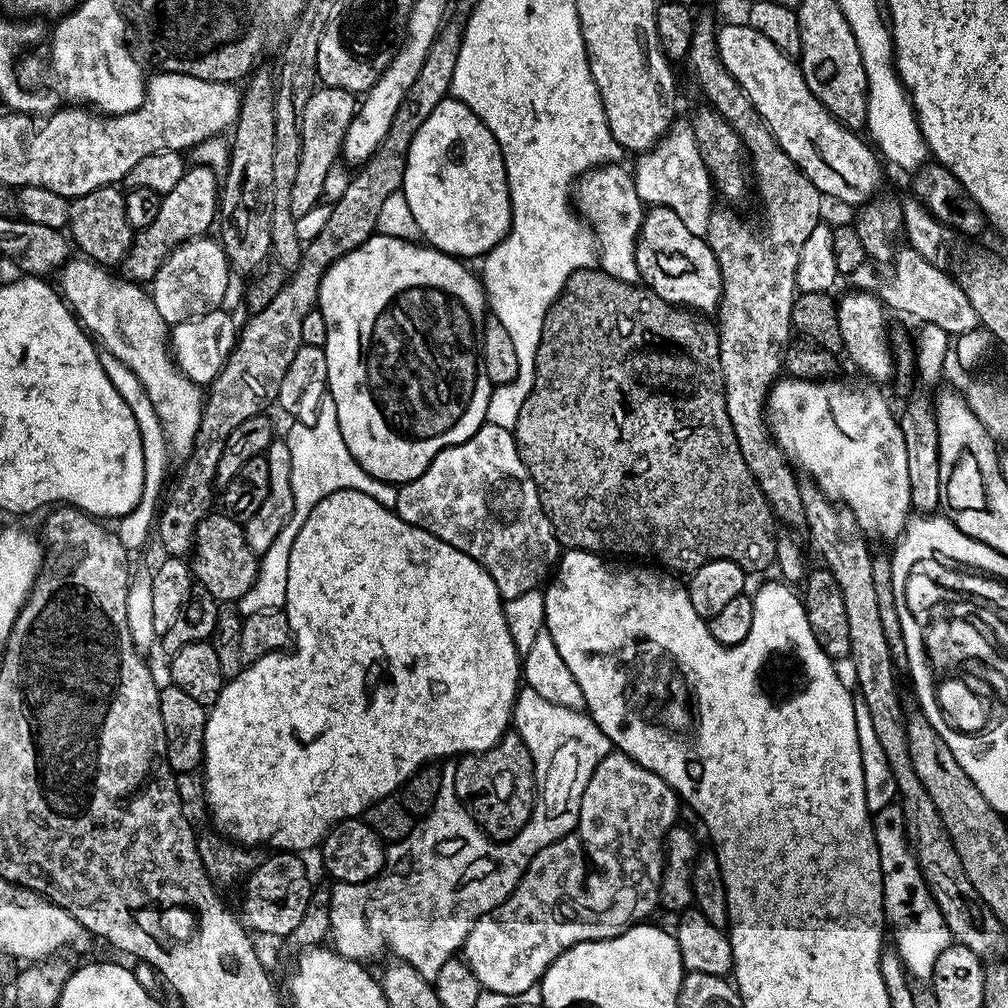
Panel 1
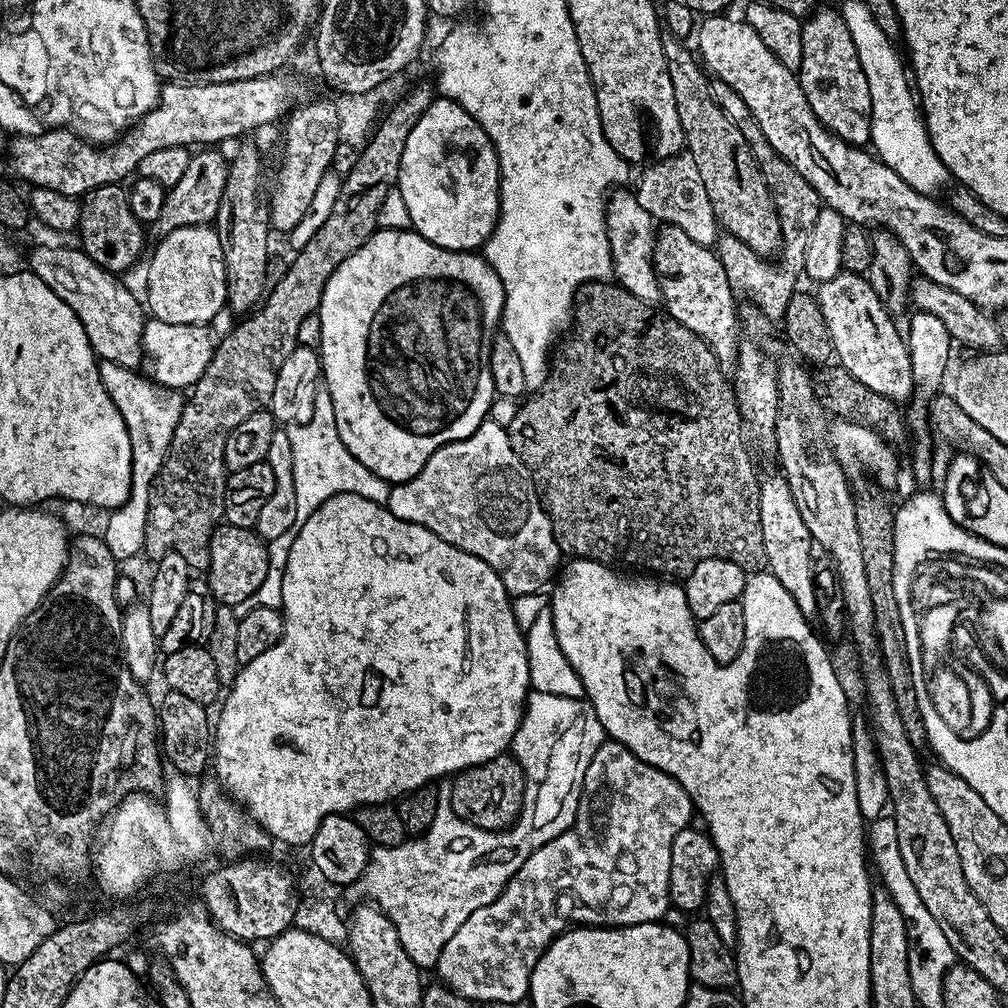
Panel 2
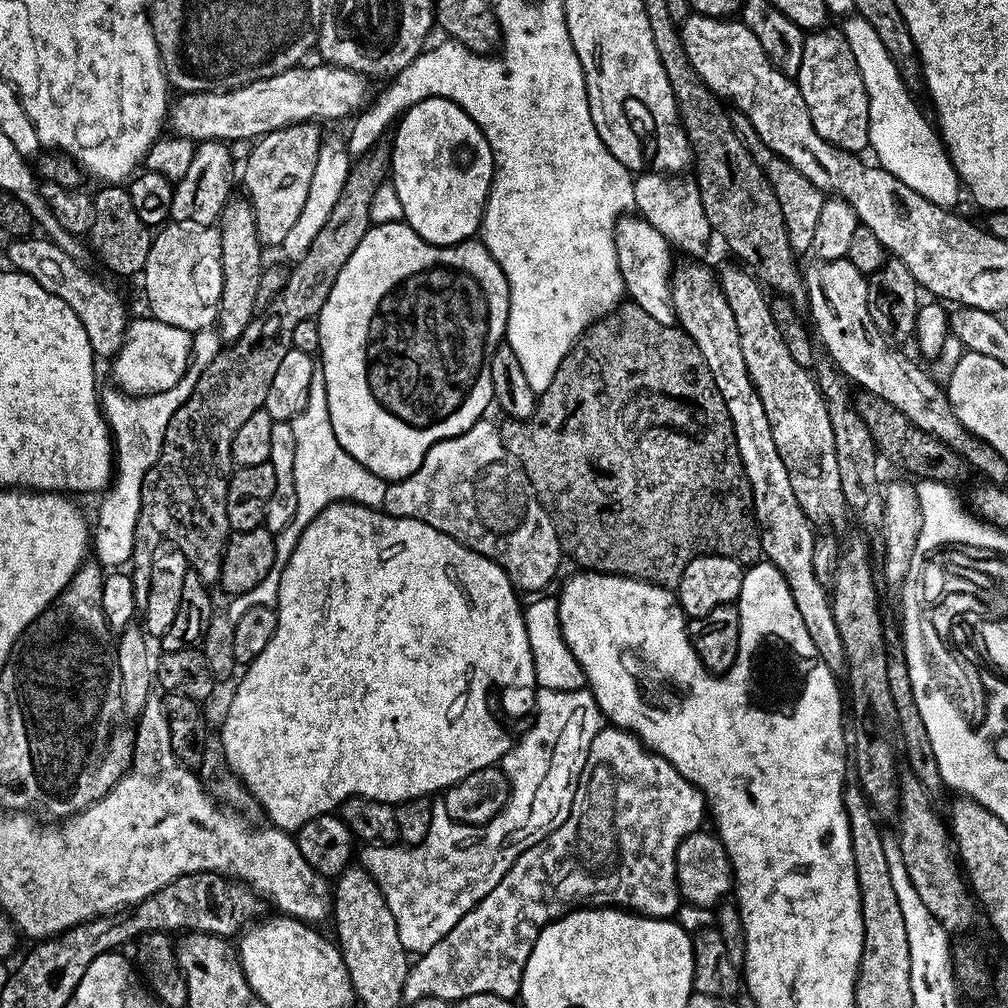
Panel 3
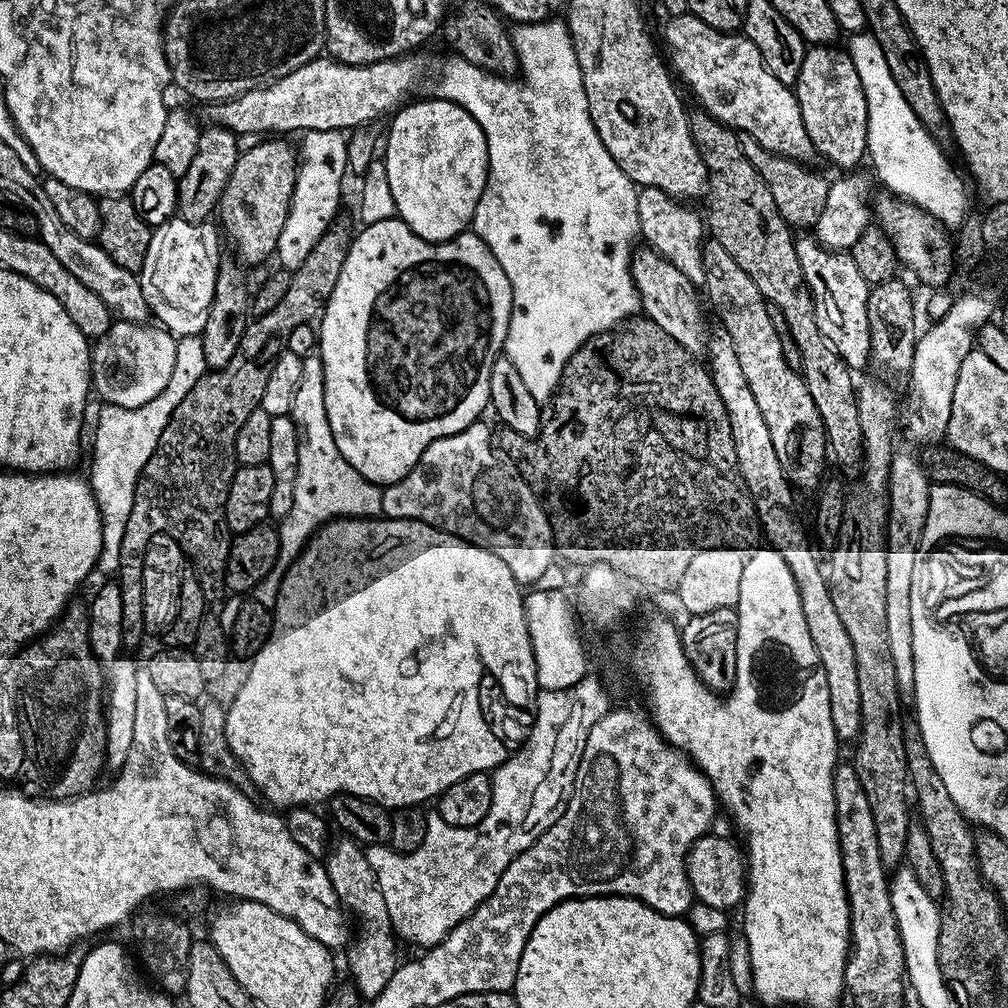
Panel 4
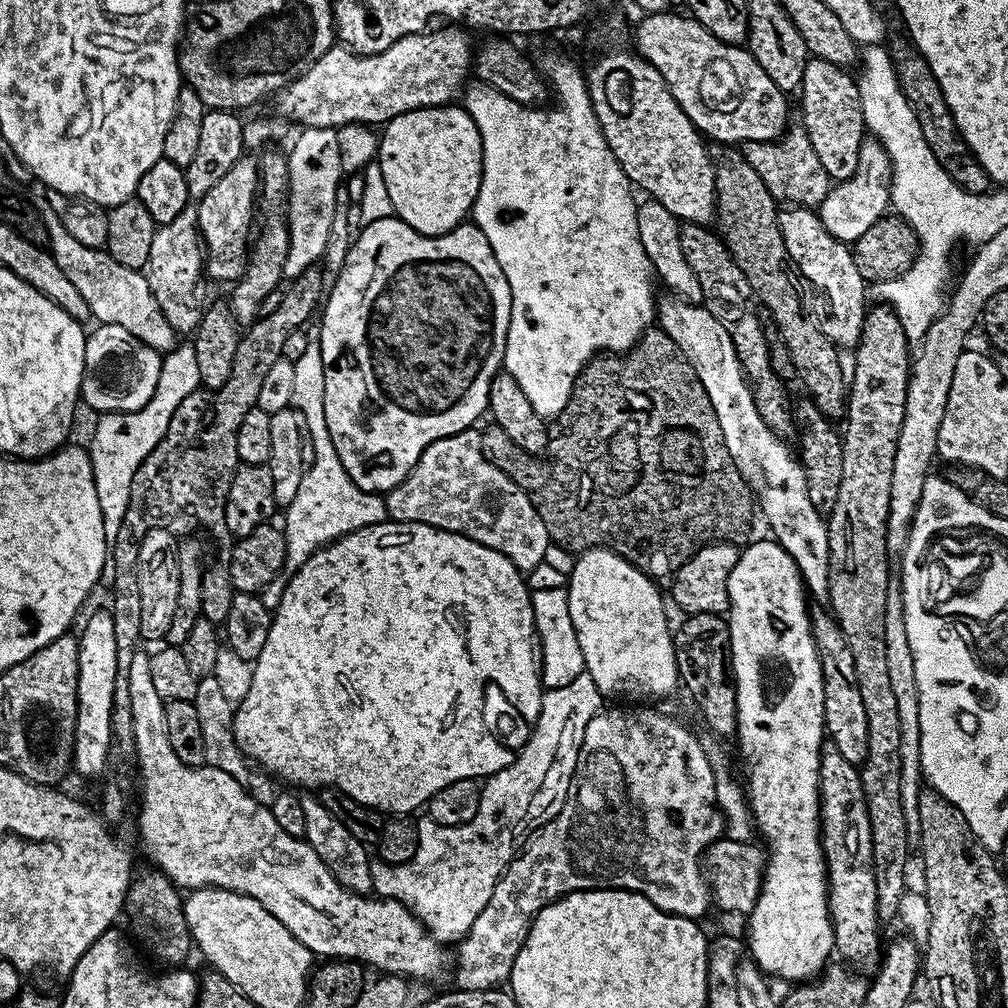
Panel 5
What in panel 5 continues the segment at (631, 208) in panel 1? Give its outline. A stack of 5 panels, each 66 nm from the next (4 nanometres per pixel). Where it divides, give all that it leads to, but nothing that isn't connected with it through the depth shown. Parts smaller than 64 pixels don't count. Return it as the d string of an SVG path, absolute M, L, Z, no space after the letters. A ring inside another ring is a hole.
M661 295L656 302L658 326L676 343L678 350L686 354L686 362L694 366L694 374L698 382L702 382L710 398L710 406L714 406L714 414L718 414L718 426L722 426L730 458L738 466L742 478L748 481L759 515L760 512L764 515L769 530L773 532L769 533L776 543L783 546L786 554L794 558L805 589L811 595L813 592L820 602L827 601L828 526L825 517L814 510L810 502L804 467L793 453L792 456L788 453L787 446L780 441L783 439L773 432L756 408L752 386L744 375L744 368L734 350L734 342L730 342L730 334L726 334L722 322L718 322L718 318L714 318L714 314L710 314L703 303L691 304L681 296L667 295Z

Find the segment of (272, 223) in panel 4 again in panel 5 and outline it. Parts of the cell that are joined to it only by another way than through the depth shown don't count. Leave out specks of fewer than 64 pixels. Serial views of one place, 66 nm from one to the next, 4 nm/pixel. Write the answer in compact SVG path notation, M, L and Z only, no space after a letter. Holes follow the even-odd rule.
M241 158L238 162L234 162L234 166L230 166L230 170L220 181L214 182L214 186L210 186L210 190L206 190L204 196L199 197L197 204L200 205L195 205L194 211L196 213L196 226L200 230L200 238L206 253L206 276L209 281L229 280L229 282L235 282L244 273L250 255L250 237L254 232L252 204L254 208L254 201L257 199L260 185L257 161Z

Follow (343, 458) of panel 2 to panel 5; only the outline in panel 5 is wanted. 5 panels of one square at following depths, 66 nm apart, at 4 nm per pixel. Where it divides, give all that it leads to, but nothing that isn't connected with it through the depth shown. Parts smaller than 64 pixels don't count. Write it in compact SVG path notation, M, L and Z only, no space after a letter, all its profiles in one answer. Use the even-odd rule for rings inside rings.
M310 338L306 342L302 358L294 362L294 394L291 407L298 409L304 416L306 436L310 441L311 460L304 469L304 477L298 486L294 502L290 502L290 506L283 513L282 531L286 542L284 565L274 578L274 582L267 584L258 594L260 601L269 610L275 610L278 606L288 585L288 577L299 570L302 562L306 562L306 558L310 558L318 549L325 544L331 544L340 536L366 526L383 524L389 519L387 499L379 492L362 490L352 481L350 474L346 474L346 466L342 466L342 458L338 458L338 450L334 450L330 430L326 430L324 371L319 339Z

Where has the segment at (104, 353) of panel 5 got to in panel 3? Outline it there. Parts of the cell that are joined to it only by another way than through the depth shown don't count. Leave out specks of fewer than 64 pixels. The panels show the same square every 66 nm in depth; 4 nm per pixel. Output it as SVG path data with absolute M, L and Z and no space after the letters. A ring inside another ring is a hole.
M155 318L133 319L124 329L120 348L111 357L112 376L117 385L130 396L151 396L154 392L168 391L180 379L189 366L192 356L193 333L178 330Z

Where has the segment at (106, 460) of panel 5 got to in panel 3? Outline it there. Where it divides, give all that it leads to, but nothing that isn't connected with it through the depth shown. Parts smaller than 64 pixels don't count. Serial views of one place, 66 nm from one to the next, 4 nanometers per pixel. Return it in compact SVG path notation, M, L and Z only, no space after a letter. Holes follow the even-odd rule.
M216 325L203 327L193 333L192 356L189 366L178 381L168 391L154 392L151 396L135 397L119 387L103 389L102 411L114 437L114 479L103 493L100 504L100 529L94 532L94 556L101 568L120 570L131 561L134 550L135 526L138 524L142 506L142 482L149 470L156 465L158 454L164 445L164 428L194 392L198 378L223 349L220 329Z

